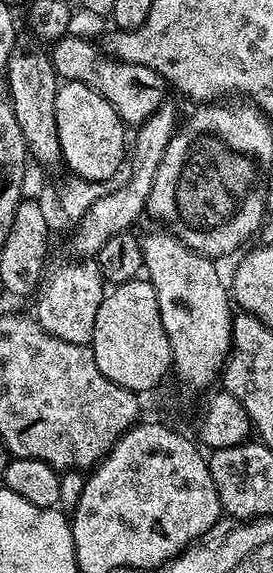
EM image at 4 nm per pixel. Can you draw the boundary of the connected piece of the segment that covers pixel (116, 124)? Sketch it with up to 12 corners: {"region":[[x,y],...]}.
{"region":[[84,83],[56,94],[63,163],[113,177],[129,147],[123,120]]}

